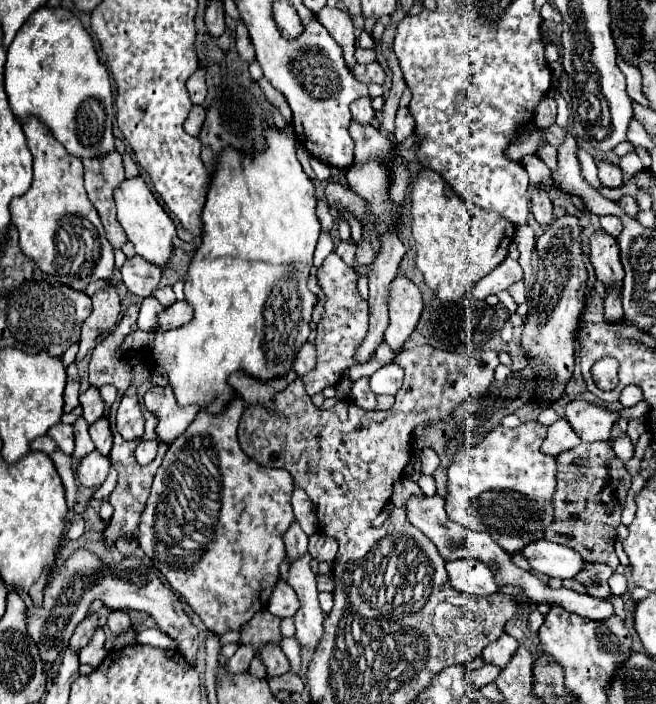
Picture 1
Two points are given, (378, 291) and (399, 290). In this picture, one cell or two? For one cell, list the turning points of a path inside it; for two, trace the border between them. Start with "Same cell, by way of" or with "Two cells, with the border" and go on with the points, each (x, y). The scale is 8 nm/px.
Two cells, with the border (384, 340), (384, 335), (387, 331), (387, 326), (390, 320), (388, 309), (388, 301), (390, 298), (390, 286), (393, 280), (399, 277)

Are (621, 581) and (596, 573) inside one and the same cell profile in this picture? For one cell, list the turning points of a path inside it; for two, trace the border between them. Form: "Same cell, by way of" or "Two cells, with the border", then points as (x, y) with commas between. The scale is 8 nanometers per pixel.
Two cells, with the border (610, 578), (608, 579), (608, 585), (610, 591), (612, 592), (613, 598)

